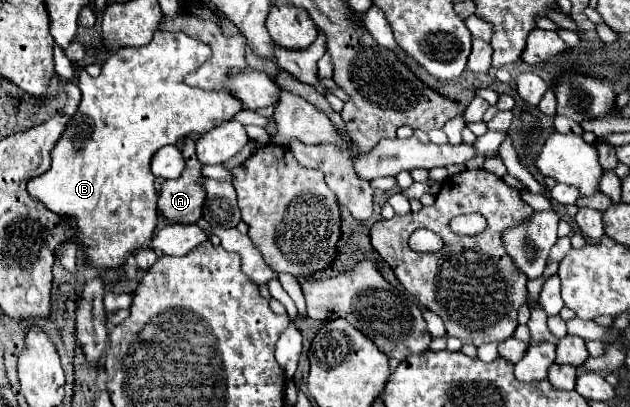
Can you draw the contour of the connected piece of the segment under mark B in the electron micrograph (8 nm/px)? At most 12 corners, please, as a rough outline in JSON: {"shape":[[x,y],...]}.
{"shape":[[157,30],[91,78],[27,184],[125,278],[157,226],[151,156],[241,102],[189,88],[211,48]]}

